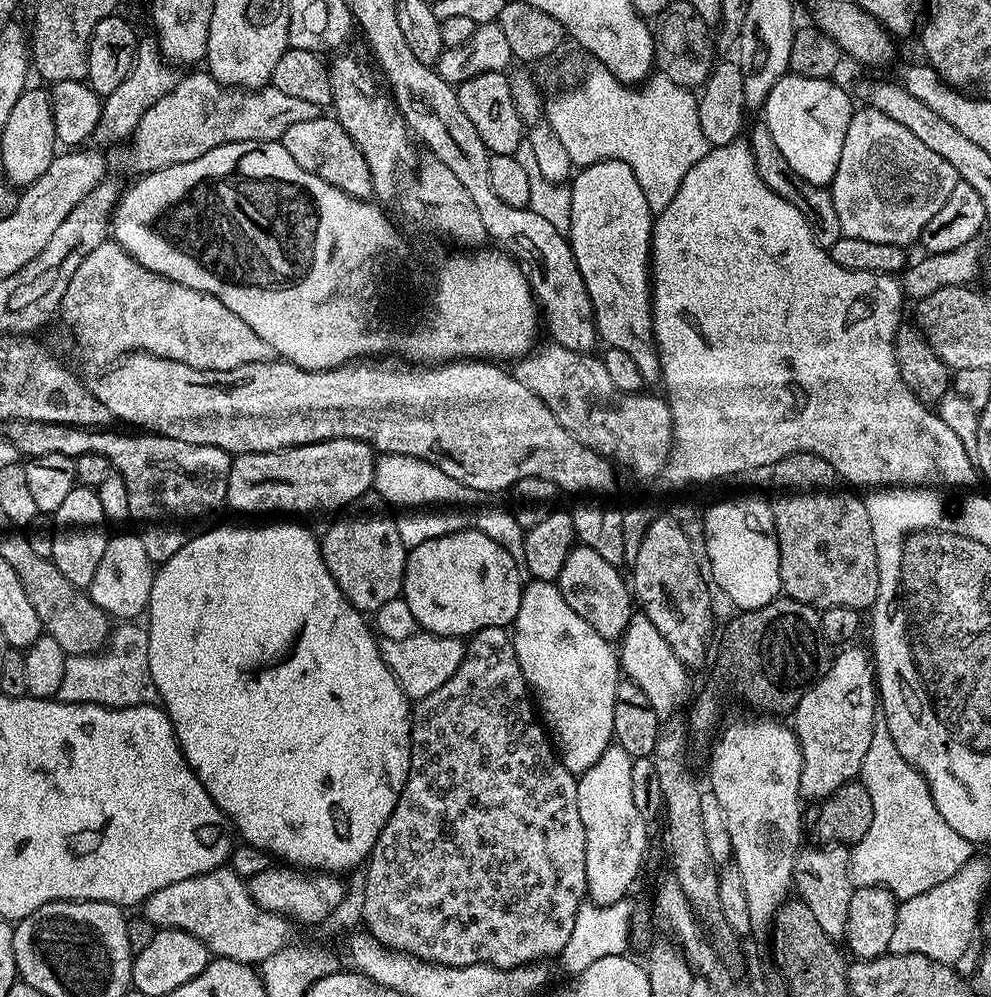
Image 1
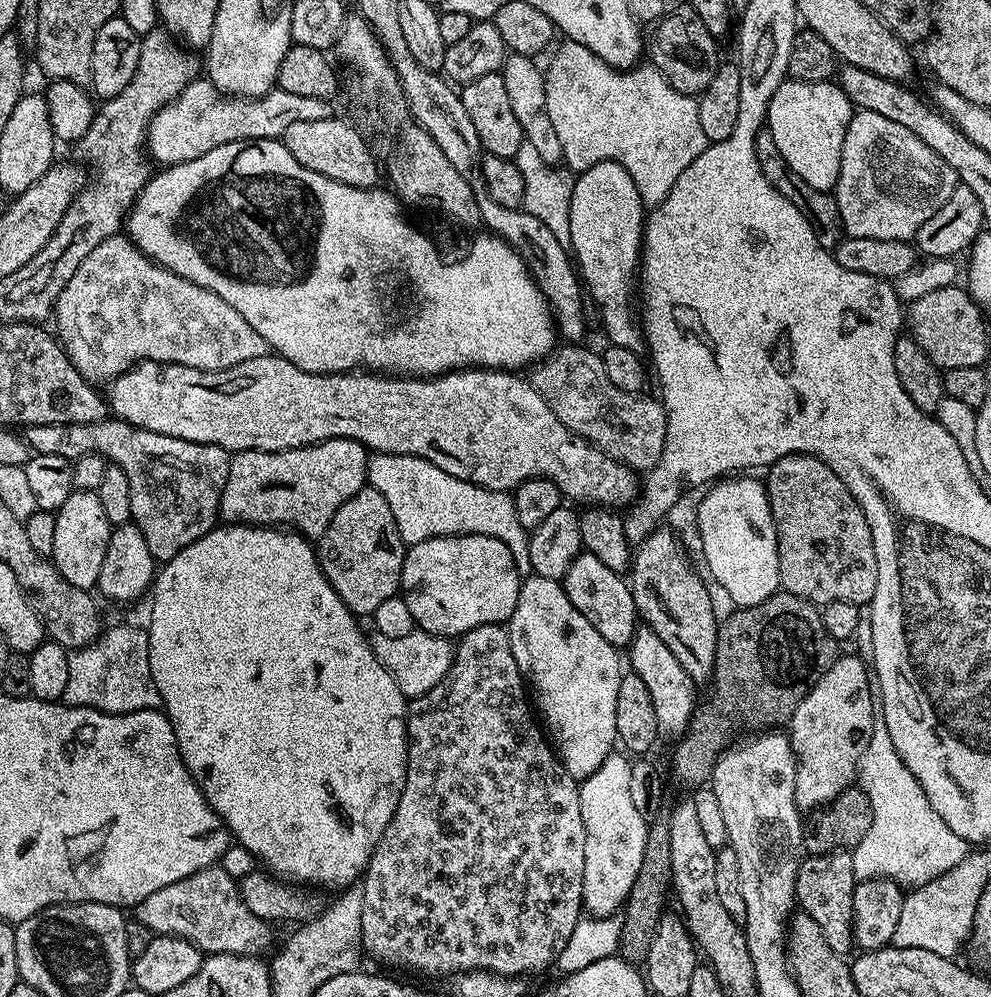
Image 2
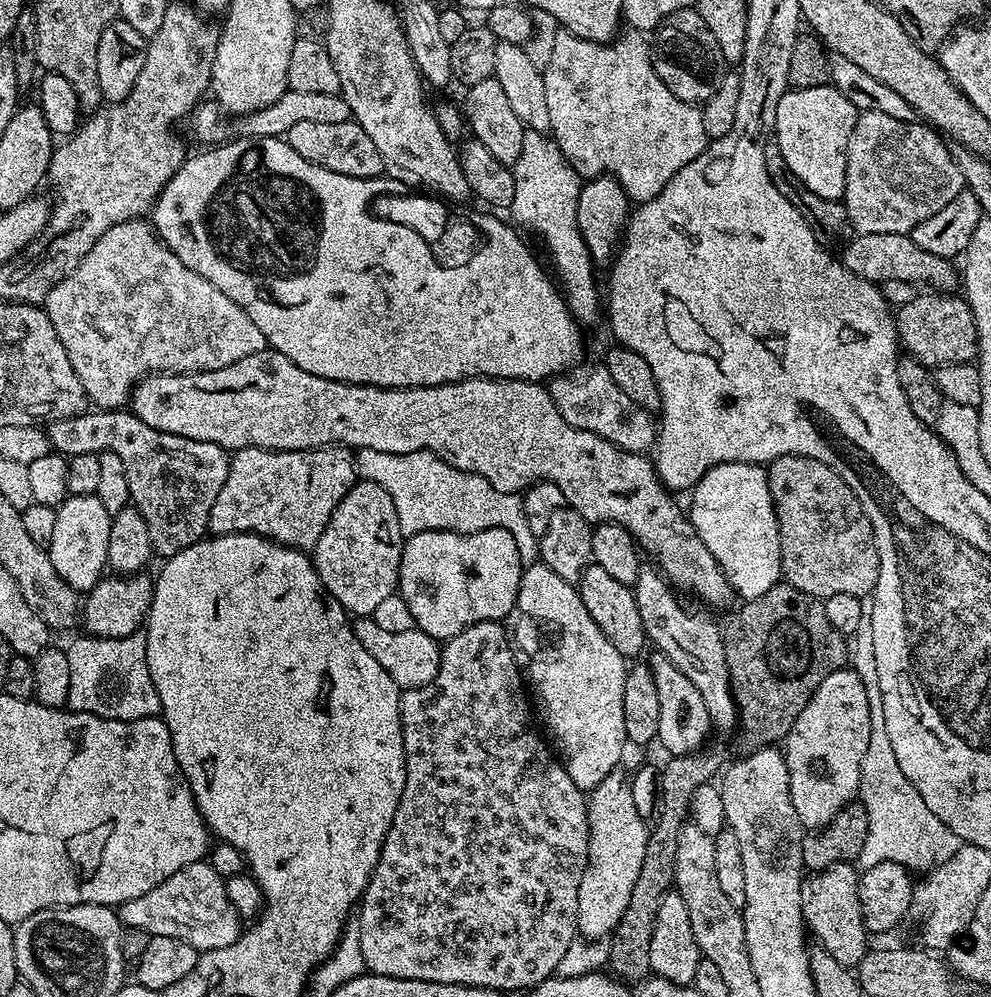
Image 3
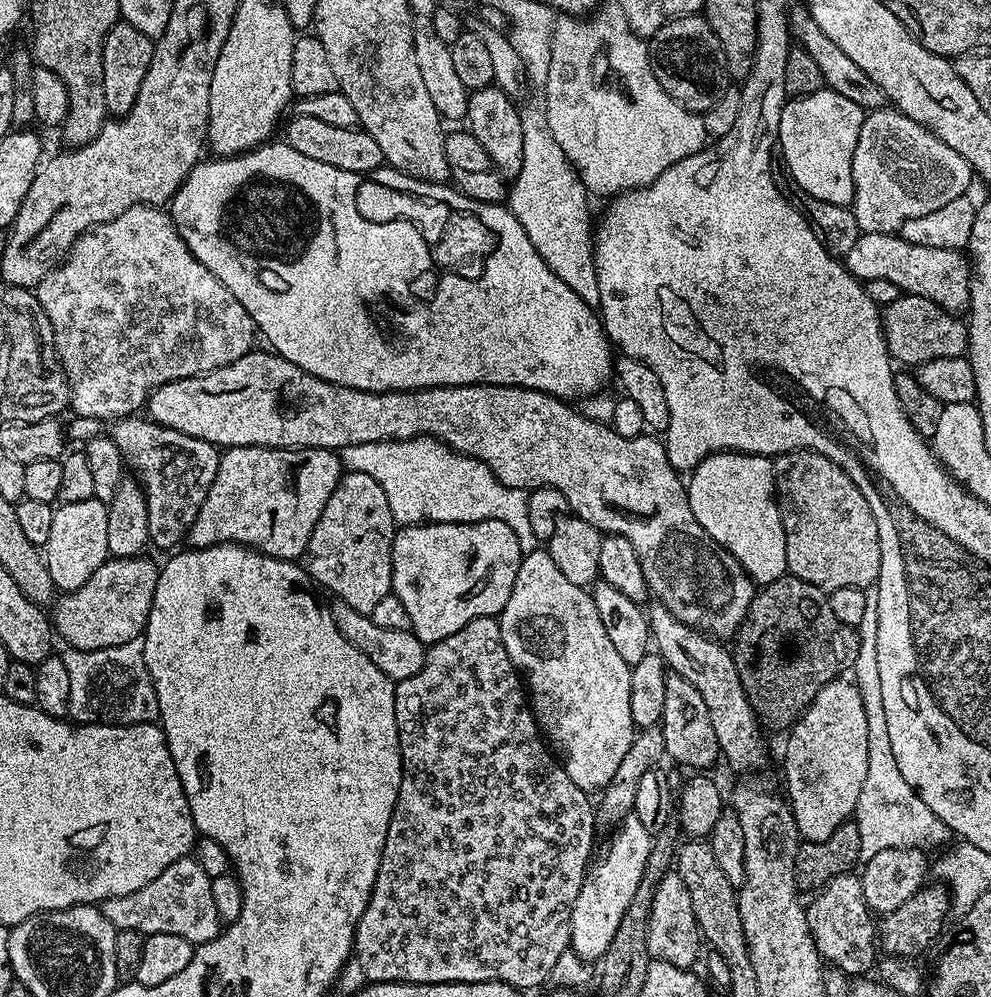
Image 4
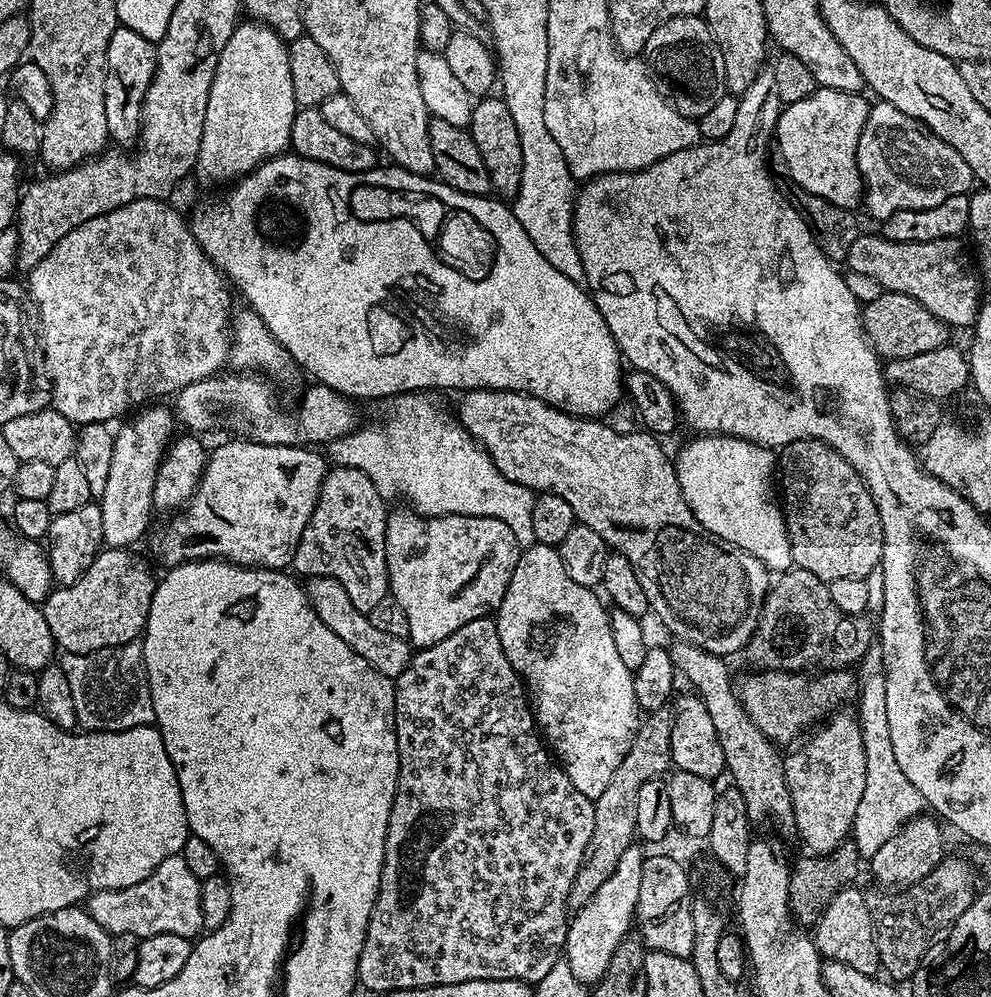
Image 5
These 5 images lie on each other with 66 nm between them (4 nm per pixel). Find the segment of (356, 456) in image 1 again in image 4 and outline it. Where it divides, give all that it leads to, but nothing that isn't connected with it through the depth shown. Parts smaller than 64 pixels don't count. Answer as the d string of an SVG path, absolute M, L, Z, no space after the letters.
M230 448L220 457L216 477L200 503L196 520L186 533L193 549L217 545L247 546L275 560L299 561L308 549L310 534L342 475L342 460L330 448Z

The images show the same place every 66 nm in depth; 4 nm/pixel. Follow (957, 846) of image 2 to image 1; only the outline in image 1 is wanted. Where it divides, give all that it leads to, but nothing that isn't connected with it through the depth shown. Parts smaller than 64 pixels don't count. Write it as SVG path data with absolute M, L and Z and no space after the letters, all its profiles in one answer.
M883 714L877 715L874 722L874 734L870 738L866 758L862 758L858 780L866 786L870 802L874 802L874 822L863 829L860 841L850 852L850 874L855 887L887 888L901 902L953 878L974 856L974 845L971 841L962 838L958 830L950 830L946 818L942 818L939 808L934 806L934 798L924 775L913 764L906 762L902 754L898 754L898 746L894 746L894 738L890 738L890 728L886 726Z

